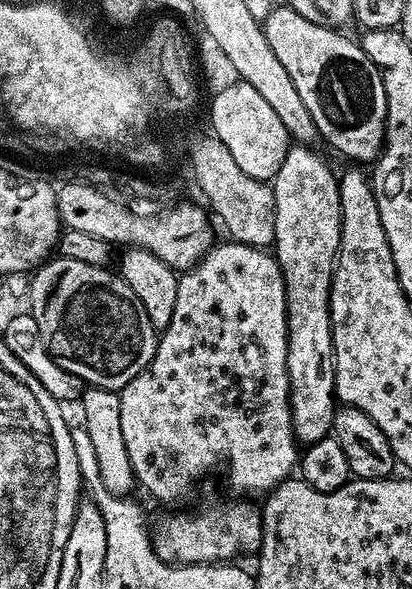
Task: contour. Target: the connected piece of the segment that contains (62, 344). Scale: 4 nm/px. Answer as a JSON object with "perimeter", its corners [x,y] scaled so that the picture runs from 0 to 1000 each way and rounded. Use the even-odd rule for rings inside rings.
{"perimeter":[[[150,433],[109,441],[75,463],[80,482],[73,533],[92,547],[102,581],[141,621],[150,621],[150,628],[206,654],[289,662],[335,642],[335,635],[345,635],[345,628],[354,628],[374,608],[383,562],[367,552],[345,513],[299,470],[279,460],[262,460],[260,453],[218,452],[209,445],[189,445]]]}

